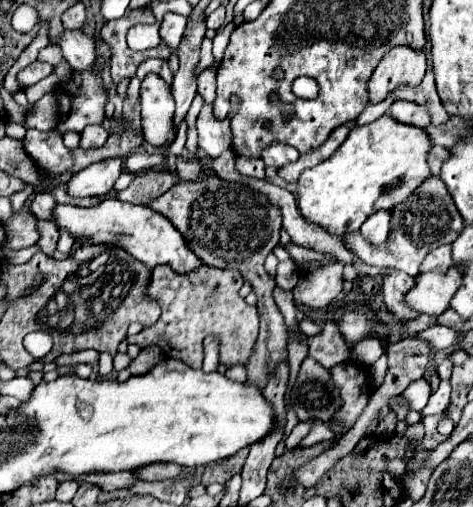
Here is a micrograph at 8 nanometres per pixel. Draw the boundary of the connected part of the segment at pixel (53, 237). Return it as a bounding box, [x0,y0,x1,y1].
[38,220,58,256]

